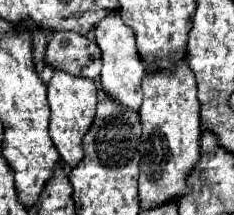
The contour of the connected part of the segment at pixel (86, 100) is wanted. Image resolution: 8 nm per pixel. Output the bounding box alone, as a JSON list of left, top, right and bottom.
[47,71,97,167]

